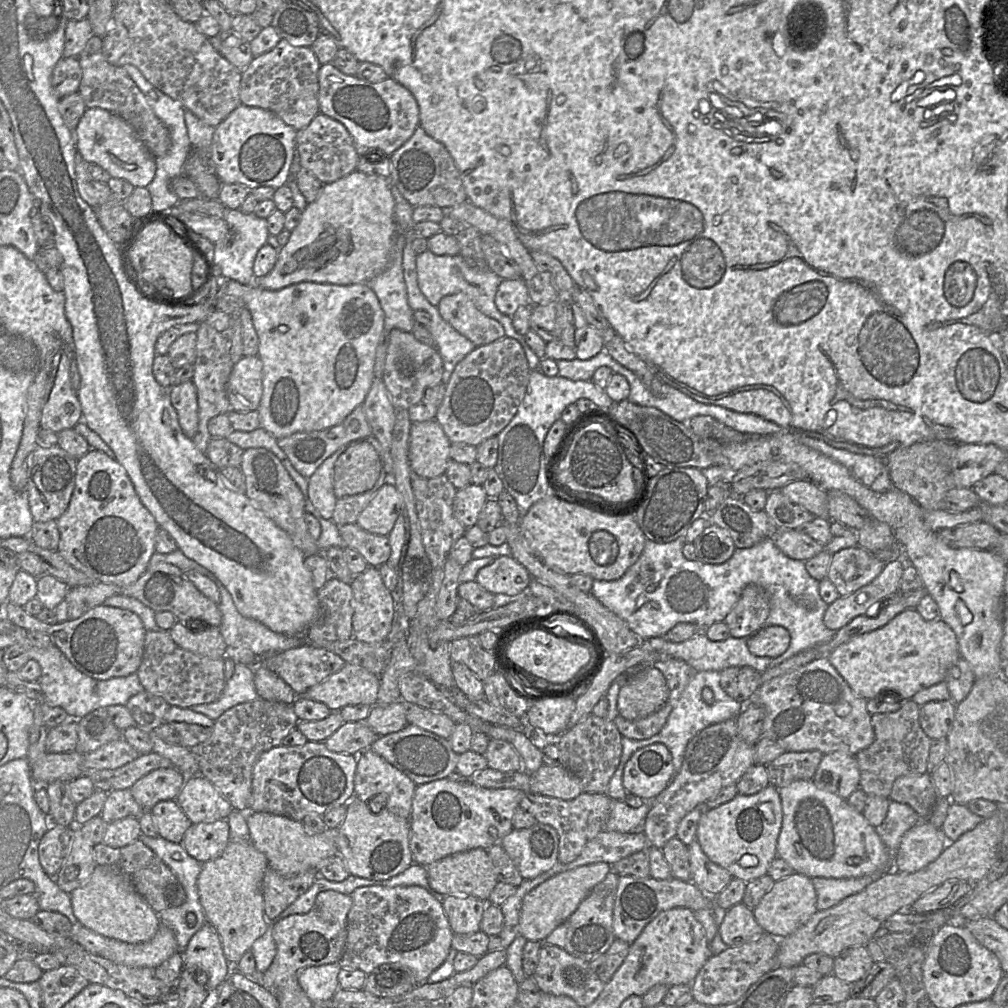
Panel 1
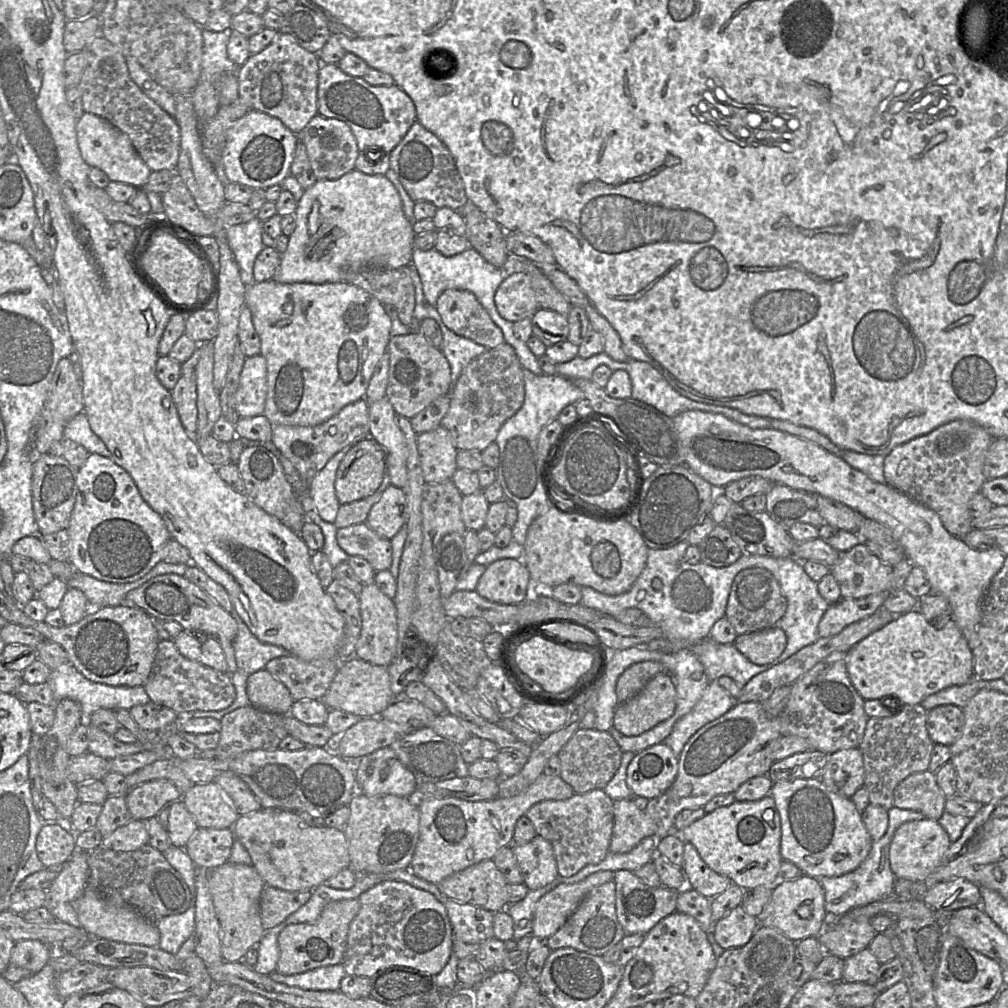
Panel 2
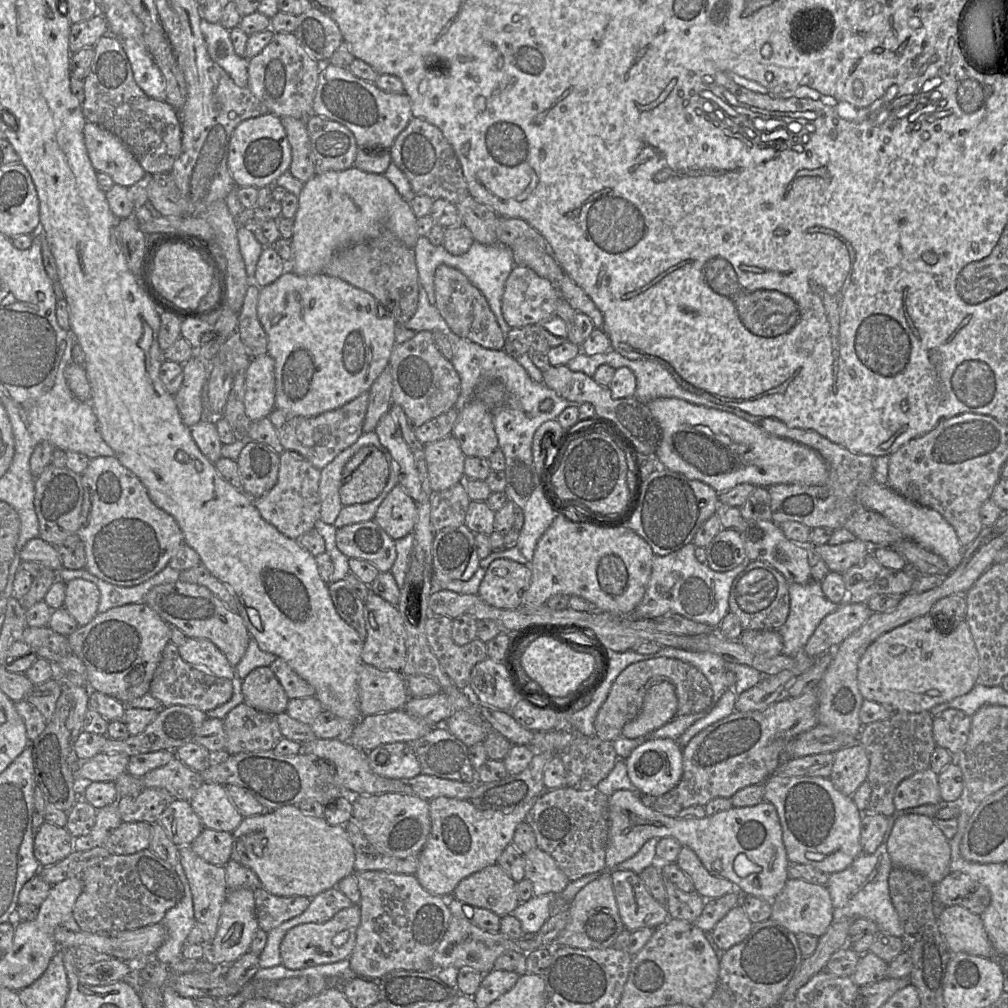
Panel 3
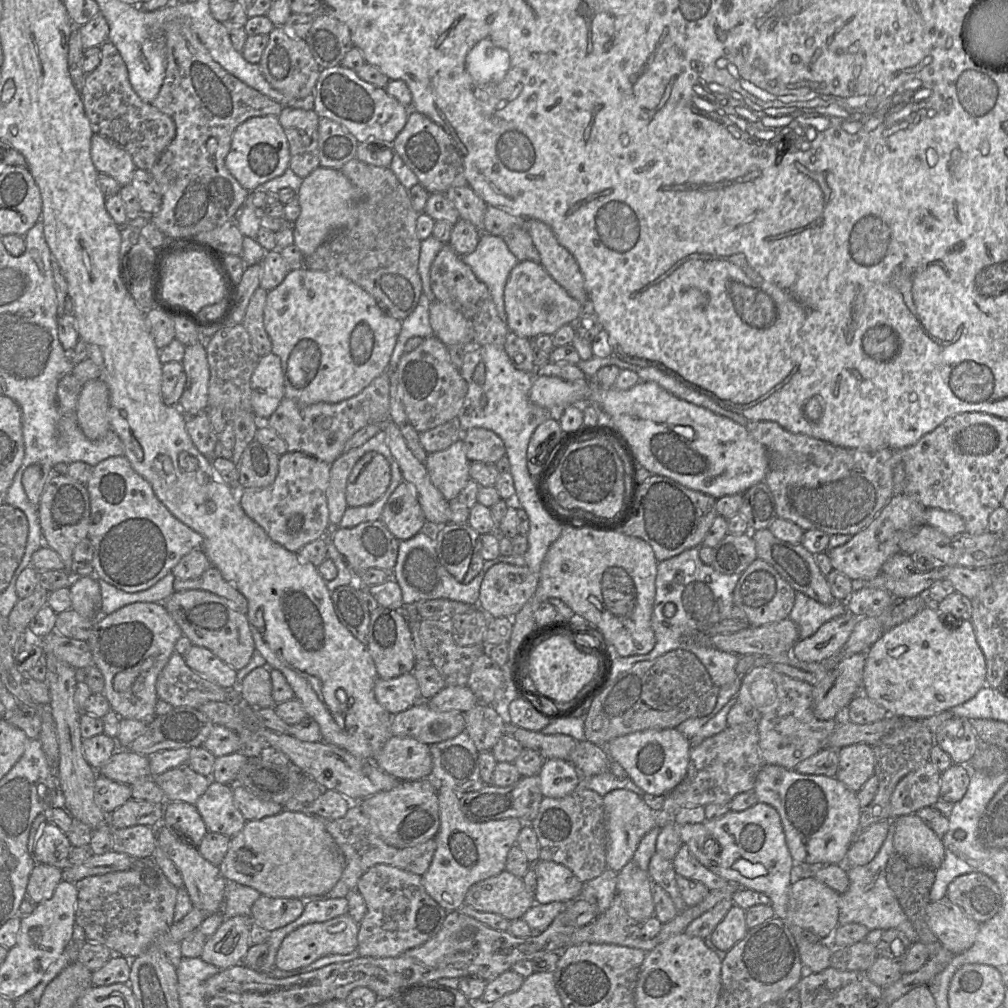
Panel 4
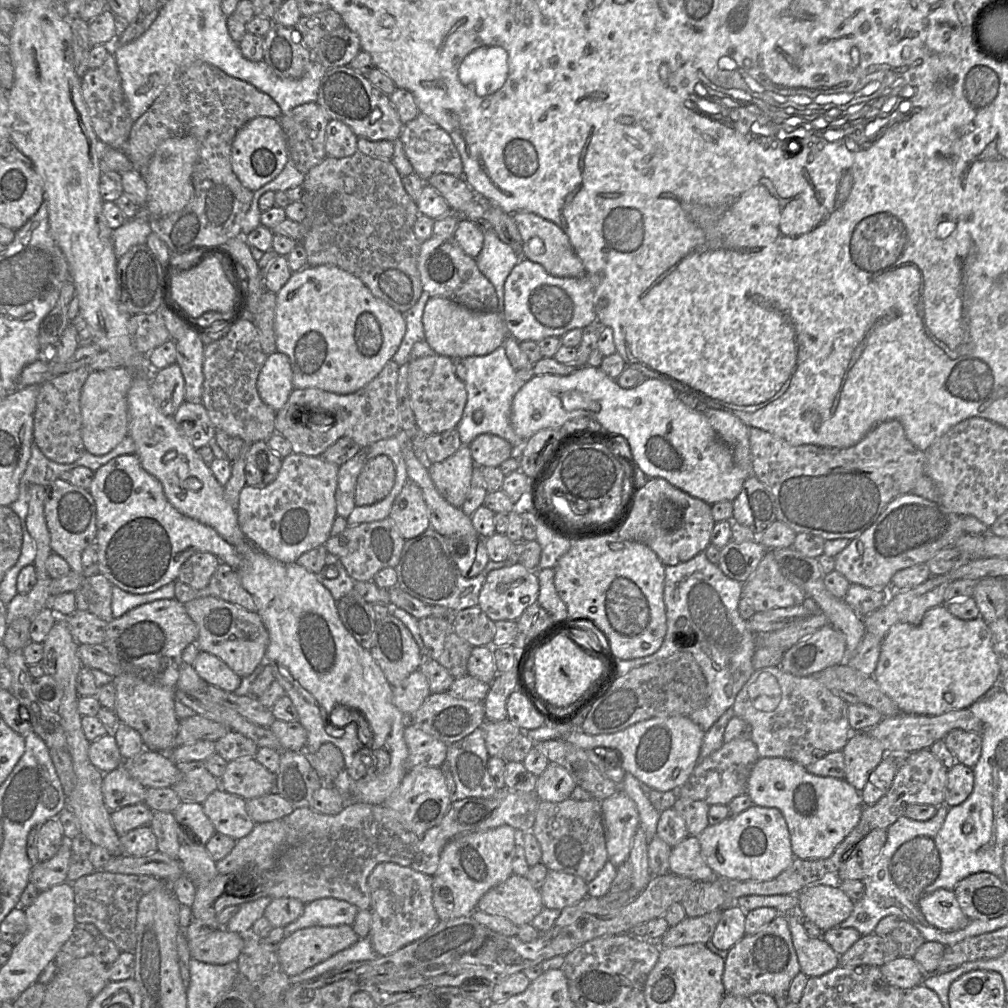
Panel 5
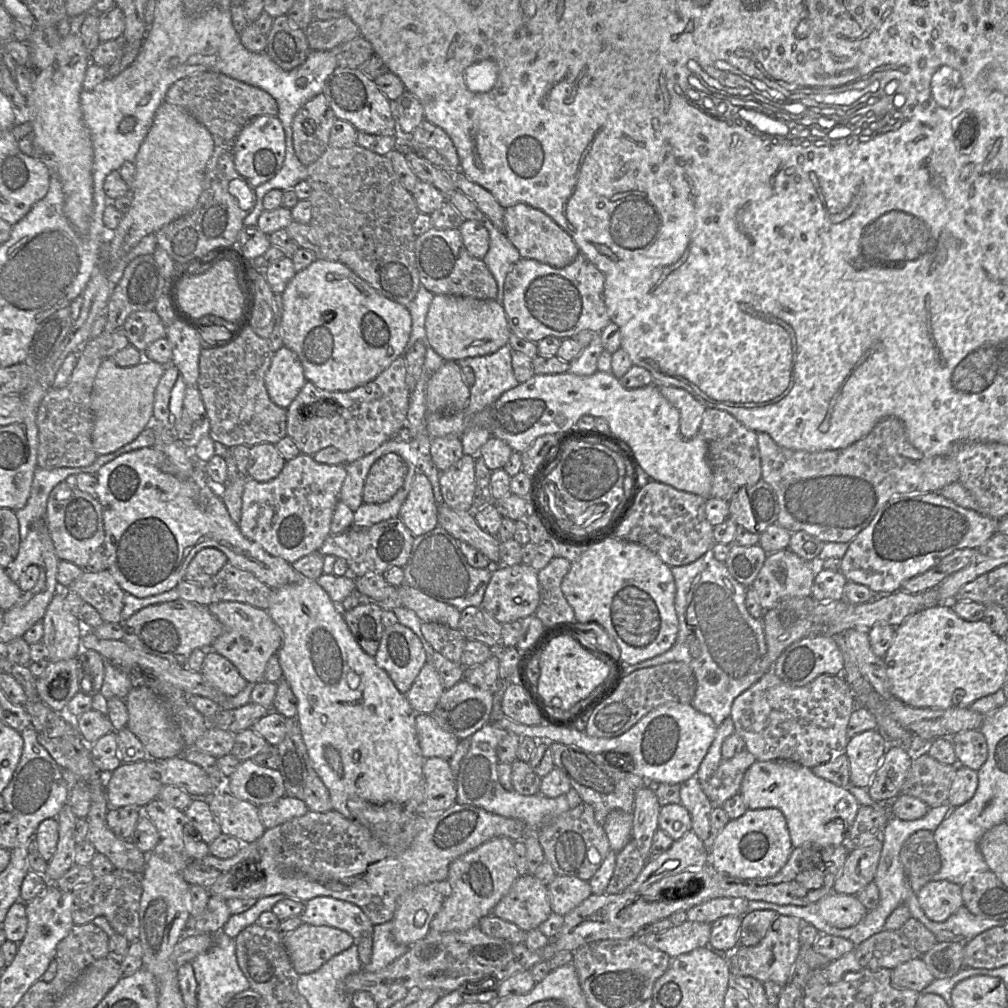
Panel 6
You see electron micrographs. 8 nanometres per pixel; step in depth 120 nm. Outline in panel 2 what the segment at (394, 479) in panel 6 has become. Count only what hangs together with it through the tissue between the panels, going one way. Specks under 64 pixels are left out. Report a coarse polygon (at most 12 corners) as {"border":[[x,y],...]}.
{"border":[[369,436],[340,461],[340,504],[372,495],[385,451]]}

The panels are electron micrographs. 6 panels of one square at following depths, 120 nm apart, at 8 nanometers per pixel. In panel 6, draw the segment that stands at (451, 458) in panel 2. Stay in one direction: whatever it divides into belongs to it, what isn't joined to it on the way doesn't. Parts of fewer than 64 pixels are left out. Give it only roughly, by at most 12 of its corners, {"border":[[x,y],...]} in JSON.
{"border":[[475,456],[440,472],[443,502],[473,512]]}

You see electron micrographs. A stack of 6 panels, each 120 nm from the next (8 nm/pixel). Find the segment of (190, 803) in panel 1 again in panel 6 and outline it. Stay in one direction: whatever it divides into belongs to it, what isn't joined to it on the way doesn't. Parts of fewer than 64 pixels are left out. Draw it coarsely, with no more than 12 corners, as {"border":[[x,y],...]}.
{"border":[[225,789],[208,799],[222,834],[243,844],[265,832],[258,807]]}

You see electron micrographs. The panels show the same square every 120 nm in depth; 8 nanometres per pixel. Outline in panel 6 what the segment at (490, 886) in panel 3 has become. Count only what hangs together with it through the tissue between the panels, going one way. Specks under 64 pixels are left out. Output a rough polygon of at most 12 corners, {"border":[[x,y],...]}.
{"border":[[519,876],[492,914],[525,932],[552,914],[549,890]]}

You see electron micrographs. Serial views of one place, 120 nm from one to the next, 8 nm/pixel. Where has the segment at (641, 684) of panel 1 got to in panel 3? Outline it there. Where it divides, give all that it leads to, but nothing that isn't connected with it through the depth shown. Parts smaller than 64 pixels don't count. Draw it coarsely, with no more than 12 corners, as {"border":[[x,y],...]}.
{"border":[[668,681],[652,685],[621,735],[649,736],[676,716]]}

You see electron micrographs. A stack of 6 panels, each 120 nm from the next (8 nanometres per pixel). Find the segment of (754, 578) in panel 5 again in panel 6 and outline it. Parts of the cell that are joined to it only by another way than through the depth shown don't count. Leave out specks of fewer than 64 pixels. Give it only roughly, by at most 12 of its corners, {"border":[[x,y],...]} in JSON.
{"border":[[789,548],[769,553],[752,587],[767,611],[805,597],[820,568]]}

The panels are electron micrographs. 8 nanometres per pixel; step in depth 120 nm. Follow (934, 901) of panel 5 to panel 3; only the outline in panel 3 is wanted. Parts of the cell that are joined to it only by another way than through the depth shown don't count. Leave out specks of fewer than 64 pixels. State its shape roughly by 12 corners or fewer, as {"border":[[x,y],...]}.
{"border":[[947,906],[937,924],[952,953],[995,958],[981,916]]}

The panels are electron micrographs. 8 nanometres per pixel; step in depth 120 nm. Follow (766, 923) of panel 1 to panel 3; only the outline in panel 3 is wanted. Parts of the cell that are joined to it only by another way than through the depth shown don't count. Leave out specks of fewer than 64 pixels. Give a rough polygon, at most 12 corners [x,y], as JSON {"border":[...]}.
{"border":[[789,878],[770,919],[821,937],[833,923],[828,888]]}

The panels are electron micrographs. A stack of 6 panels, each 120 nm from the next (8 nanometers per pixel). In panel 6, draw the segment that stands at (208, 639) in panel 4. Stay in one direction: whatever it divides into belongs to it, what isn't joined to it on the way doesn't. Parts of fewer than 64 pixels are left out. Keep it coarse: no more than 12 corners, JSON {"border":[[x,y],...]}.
{"border":[[218,602],[210,649],[248,683],[263,681],[283,632],[267,610]]}

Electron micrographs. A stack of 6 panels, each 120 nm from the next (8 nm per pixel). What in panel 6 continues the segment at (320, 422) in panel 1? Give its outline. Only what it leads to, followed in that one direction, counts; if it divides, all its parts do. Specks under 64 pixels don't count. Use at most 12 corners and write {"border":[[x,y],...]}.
{"border":[[315,259],[282,293],[306,380],[351,390],[403,356],[407,307]]}

